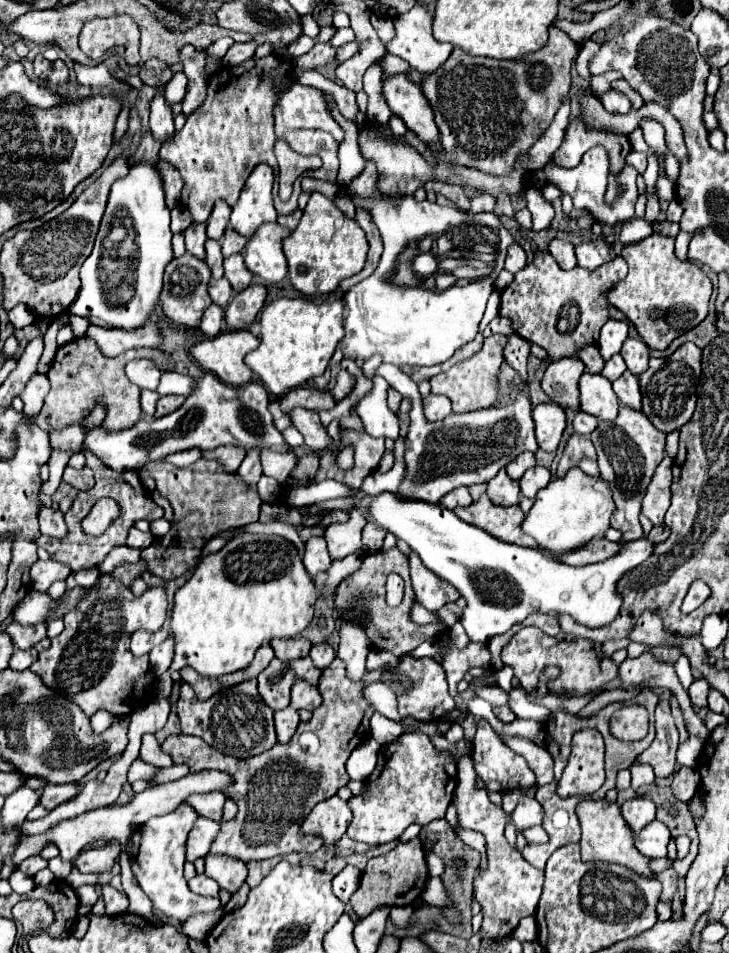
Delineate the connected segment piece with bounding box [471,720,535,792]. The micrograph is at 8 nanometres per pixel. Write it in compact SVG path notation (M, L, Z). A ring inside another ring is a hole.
M481 720L477 724L477 734L473 740L473 766L475 772L485 780L487 790L491 792L503 792L507 788L515 788L515 786L531 786L535 784L535 776L531 772L531 768L527 766L525 758L515 754L509 746L503 744L503 740L495 734L495 730L489 726L487 720Z

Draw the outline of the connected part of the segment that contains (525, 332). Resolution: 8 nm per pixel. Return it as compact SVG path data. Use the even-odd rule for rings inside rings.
M535 250L535 258L521 272L517 272L513 282L501 292L499 314L511 320L515 334L545 348L553 360L577 356L585 344L595 344L599 340L599 330L609 320L609 304L605 294L625 276L627 262L621 256L595 270L577 266L565 272L555 264L549 252Z

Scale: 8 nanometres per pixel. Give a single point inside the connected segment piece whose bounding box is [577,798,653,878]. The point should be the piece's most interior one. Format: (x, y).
(604, 835)

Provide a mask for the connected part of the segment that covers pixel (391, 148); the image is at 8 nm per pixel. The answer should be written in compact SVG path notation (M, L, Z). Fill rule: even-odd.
M366 134L358 136L358 143L361 156L377 166L377 174L379 174L377 190L383 192L385 196L389 196L389 194L411 196L421 184L435 178L429 164L411 146L405 146L405 144L399 144L399 142L389 142L389 140L383 140L383 138L371 138Z

